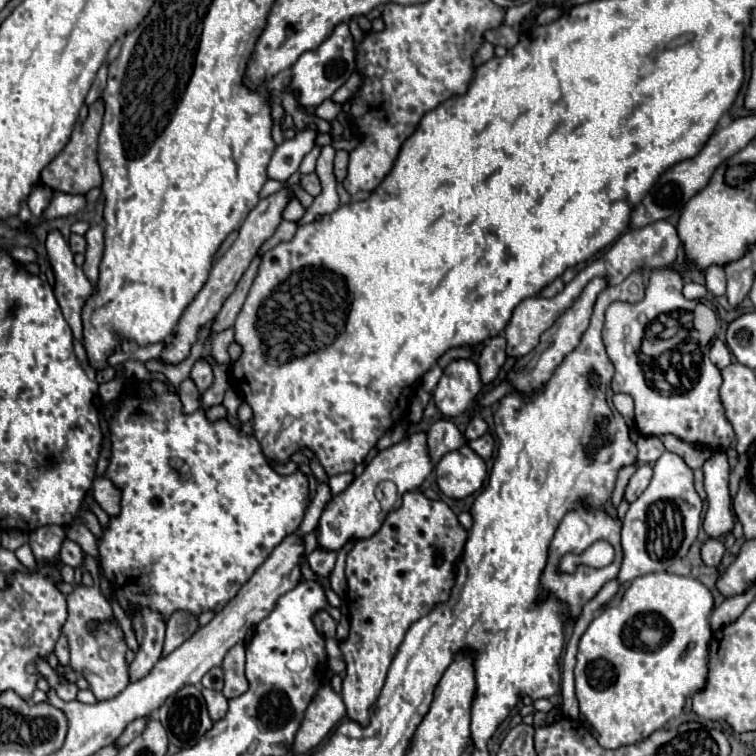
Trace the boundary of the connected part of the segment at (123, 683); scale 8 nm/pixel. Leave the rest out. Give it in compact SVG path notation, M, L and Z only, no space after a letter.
M76 585L74 593L68 595L68 619L62 633L70 643L70 665L90 685L98 701L115 697L129 684L128 665L124 659L124 633L114 619L112 607L98 587Z

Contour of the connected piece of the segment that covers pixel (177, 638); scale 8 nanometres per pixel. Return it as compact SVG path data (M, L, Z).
M176 611L170 615L166 623L166 643L162 657L170 655L178 645L182 645L186 639L190 639L198 629L198 615L188 611Z

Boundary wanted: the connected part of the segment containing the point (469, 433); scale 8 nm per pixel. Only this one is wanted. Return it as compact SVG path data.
M474 417L470 423L468 423L468 429L466 429L466 439L474 439L474 437L482 437L484 433L488 431L488 425L482 417Z

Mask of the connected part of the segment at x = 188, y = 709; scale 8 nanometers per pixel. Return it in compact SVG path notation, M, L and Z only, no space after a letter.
M186 685L170 695L160 707L158 719L164 725L170 743L178 749L194 747L200 737L212 729L206 701L194 685Z

